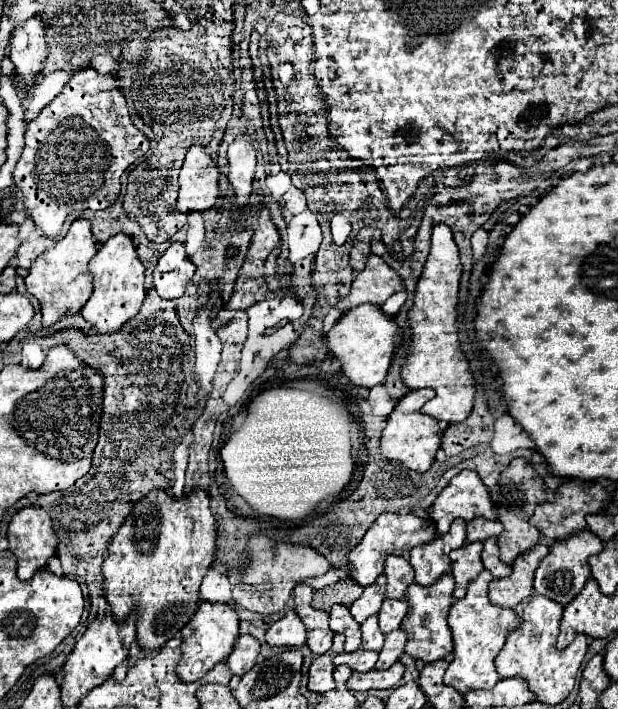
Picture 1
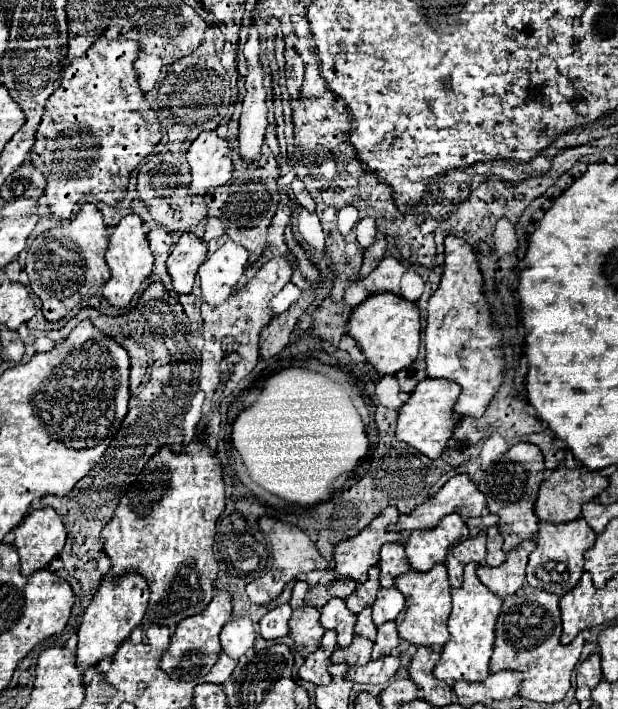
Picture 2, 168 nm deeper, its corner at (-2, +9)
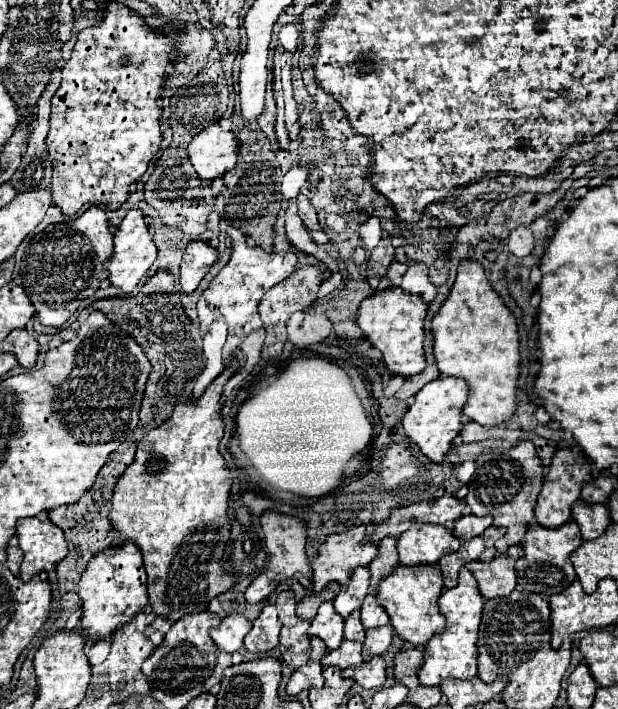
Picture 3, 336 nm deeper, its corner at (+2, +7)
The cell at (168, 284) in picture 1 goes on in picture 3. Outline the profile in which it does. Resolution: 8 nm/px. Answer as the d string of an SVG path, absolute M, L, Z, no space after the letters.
M202 240L188 242L188 246L184 250L182 264L180 264L180 286L182 286L182 292L190 294L190 292L196 290L196 286L200 284L200 280L204 278L208 268L214 264L216 256L218 256L216 248L212 248L210 244L206 244Z

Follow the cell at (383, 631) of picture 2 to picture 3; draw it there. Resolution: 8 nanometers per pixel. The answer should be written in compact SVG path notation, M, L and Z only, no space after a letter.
M390 624L366 630L366 642L364 642L364 648L362 648L364 660L374 658L374 656L382 656L390 648L392 636L394 636L394 630L392 630Z

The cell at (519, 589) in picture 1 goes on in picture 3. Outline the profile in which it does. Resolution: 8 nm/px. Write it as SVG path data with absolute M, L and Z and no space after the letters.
M518 544L518 546L510 546L506 554L496 554L496 558L490 564L484 564L480 560L466 564L466 568L478 580L478 588L484 598L508 596L516 588L514 562L522 554L524 554L524 548Z

